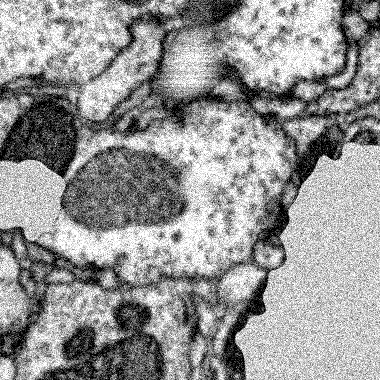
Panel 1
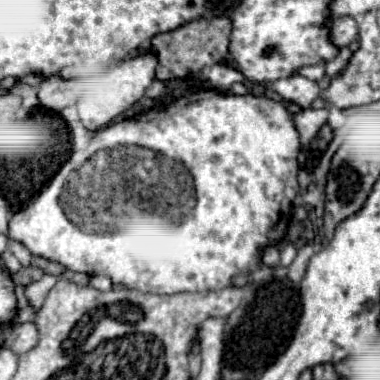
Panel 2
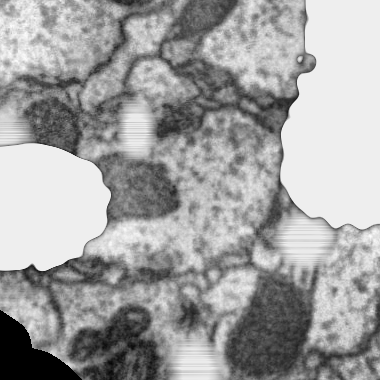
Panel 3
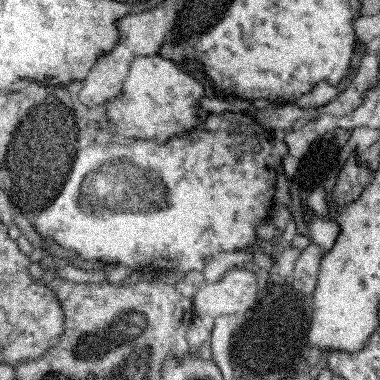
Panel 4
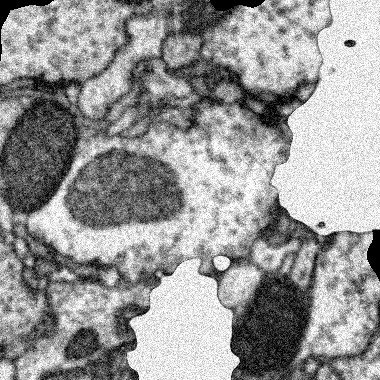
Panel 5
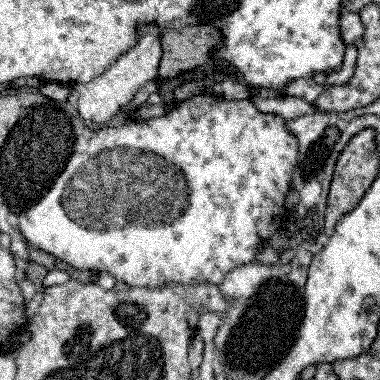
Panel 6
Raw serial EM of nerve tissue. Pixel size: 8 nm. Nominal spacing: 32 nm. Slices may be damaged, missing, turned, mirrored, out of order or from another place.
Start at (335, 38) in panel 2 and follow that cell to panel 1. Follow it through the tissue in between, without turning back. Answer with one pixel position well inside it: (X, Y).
(355, 27)

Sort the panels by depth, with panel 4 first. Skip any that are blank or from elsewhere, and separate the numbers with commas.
4, 3, 5, 1, 6, 2

